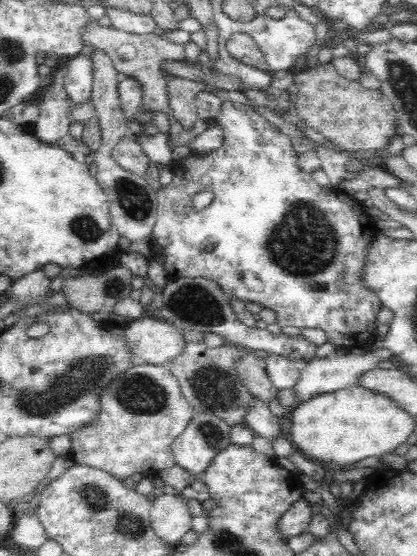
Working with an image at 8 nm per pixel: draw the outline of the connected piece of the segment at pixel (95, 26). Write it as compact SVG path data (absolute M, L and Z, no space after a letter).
M92 21L83 29L83 38L85 44L94 45L98 50L107 53L116 68L116 79L132 78L142 86L142 100L140 110L156 110L168 113L170 118L169 134L177 136L182 131L182 125L174 119L169 107L168 98L168 76L162 69L162 61L174 59L182 61L185 59L184 46L176 44L166 38L164 35L157 36L154 32L146 34L135 34L109 27L102 27L97 21Z

